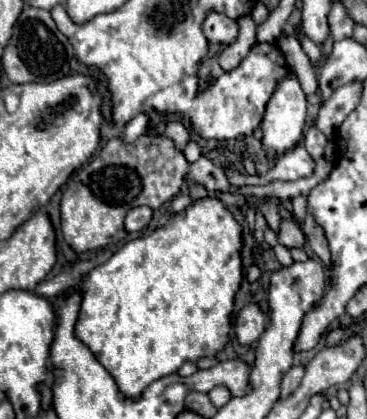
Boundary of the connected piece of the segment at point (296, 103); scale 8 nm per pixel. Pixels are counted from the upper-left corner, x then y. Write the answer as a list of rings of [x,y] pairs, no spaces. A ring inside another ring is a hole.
[[[279,80],[269,104],[267,104],[267,112],[263,116],[261,122],[261,130],[263,130],[263,150],[267,154],[269,160],[277,160],[279,156],[291,152],[293,148],[299,146],[301,138],[303,138],[303,128],[305,128],[305,114],[307,112],[307,100],[305,100],[305,92],[301,90],[299,80]]]

